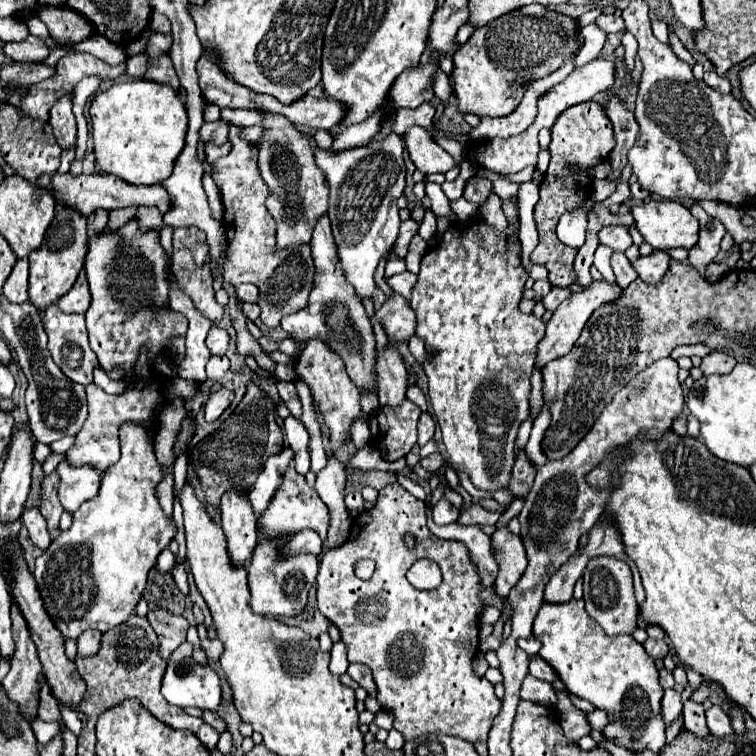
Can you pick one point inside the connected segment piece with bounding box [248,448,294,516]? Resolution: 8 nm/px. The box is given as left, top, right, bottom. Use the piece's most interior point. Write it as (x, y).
(272, 474)

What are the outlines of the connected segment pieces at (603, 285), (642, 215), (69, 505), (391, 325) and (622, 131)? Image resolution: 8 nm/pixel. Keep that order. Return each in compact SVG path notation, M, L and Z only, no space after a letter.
M598 280L598 282L592 282L590 286L582 288L582 292L572 294L568 300L564 300L564 302L556 308L556 312L552 314L550 322L546 324L546 336L544 336L544 338L540 340L540 344L538 344L536 364L542 368L542 366L546 366L550 360L568 354L568 352L572 350L574 342L578 340L578 336L580 336L586 320L592 316L592 312L594 312L598 306L616 300L616 298L620 296L620 292L622 292L622 288L620 288L616 282L614 282L614 284L608 284L606 280Z
M674 200L642 202L642 204L636 204L632 208L632 216L636 220L638 232L656 250L672 250L672 248L686 248L686 250L690 250L698 242L698 232L700 232L698 220L680 202L674 202Z
M60 462L56 472L60 476L58 496L64 510L76 512L82 502L98 496L102 476L94 468L72 468L68 466L68 462Z
M400 294L388 298L374 316L384 326L388 338L394 342L408 342L416 332L416 316Z
M610 96L606 102L606 116L610 118L614 126L614 138L616 146L610 152L610 164L612 164L612 174L608 176L610 180L618 178L622 168L626 166L626 154L634 146L634 140L638 136L638 122L634 118L634 112L628 110L626 102L620 96Z

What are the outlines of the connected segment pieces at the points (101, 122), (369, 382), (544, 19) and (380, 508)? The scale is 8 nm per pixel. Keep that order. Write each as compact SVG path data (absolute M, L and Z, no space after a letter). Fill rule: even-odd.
M154 80L118 82L100 92L90 106L94 154L106 174L120 176L130 184L164 182L186 144L188 116L184 102L168 84Z
M328 216L318 218L312 232L310 246L312 246L312 258L316 264L316 288L312 288L308 308L302 308L300 312L292 316L284 316L280 326L288 332L288 336L300 342L320 338L332 352L336 352L344 360L348 376L362 392L368 390L372 394L378 394L378 378L374 370L374 364L376 364L374 330L360 298L352 292L352 286L344 280L344 274L336 256L336 244L332 238Z
M532 4L500 16L492 24L474 30L464 46L454 54L450 84L458 98L458 110L484 116L506 116L522 100L522 82L538 80L558 70L564 60L578 50L576 20Z
M388 484L386 488L380 490L380 496L378 496L378 504L372 508L372 510L366 510L362 514L358 514L354 520L352 520L352 532L350 532L350 538L344 542L342 548L336 548L336 550L328 550L322 558L322 564L320 564L320 572L318 572L318 578L316 578L316 588L318 588L318 610L334 624L338 626L340 634L342 634L342 642L346 644L348 648L348 662L362 662L366 666L372 668L372 674L374 674L374 682L378 686L378 704L392 712L394 714L394 728L404 736L404 740L416 740L416 736L422 736L422 734L448 734L448 736L456 736L456 738L462 738L466 742L488 742L488 732L492 728L492 720L500 714L500 700L496 698L494 694L494 686L486 680L486 678L480 678L472 672L472 658L478 650L478 610L482 606L480 598L478 598L478 592L480 592L480 584L478 584L478 574L474 570L474 564L470 562L470 556L468 556L468 548L462 544L462 542L454 542L454 540L440 540L436 538L430 528L426 526L426 504L418 498L414 498L410 492L406 492L400 484ZM410 532L418 538L418 544L414 548L408 548L402 540L402 536ZM420 558L428 558L428 560L434 560L440 570L442 570L442 584L434 590L428 590L428 592L422 592L422 590L416 590L408 580L406 580L406 570ZM358 560L374 560L376 562L376 570L372 574L370 580L360 580L354 576L354 564Z

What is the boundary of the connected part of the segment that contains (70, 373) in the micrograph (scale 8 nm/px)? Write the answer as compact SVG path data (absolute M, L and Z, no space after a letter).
M50 306L44 312L44 330L48 334L48 350L54 358L54 362L60 366L60 370L78 384L90 384L92 382L92 370L96 366L96 354L88 346L88 330L84 326L84 314L64 314L56 306Z

